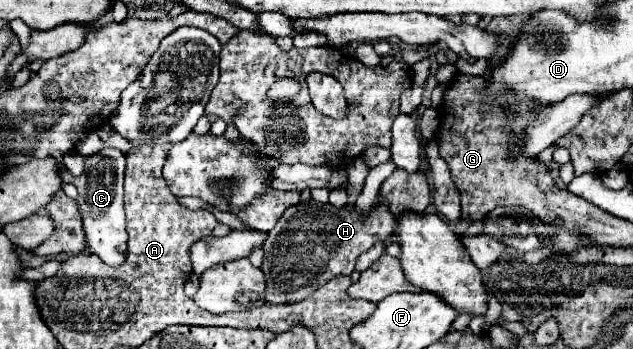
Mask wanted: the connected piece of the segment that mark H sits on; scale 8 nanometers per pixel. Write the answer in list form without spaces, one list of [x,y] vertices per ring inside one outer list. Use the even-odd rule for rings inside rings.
[[[379,196],[369,212],[359,212],[357,206],[331,206],[331,204],[313,204],[313,200],[299,202],[289,206],[275,228],[267,234],[263,244],[263,272],[267,280],[265,300],[269,304],[293,304],[307,298],[315,288],[323,286],[327,280],[339,274],[351,274],[355,270],[355,260],[361,252],[369,250],[377,242],[387,242],[395,234],[395,214],[389,210],[389,204]]]

